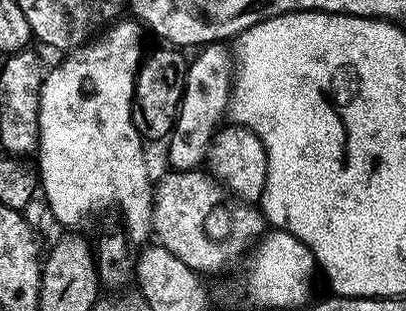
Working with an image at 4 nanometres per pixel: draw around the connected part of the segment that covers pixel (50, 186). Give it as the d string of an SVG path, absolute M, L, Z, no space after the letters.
M116 21L98 36L76 50L70 51L55 67L46 71L40 100L40 134L37 149L37 173L41 194L51 205L51 214L67 228L79 228L90 214L104 214L119 226L111 226L97 244L99 281L104 287L123 281L133 270L133 249L144 245L153 234L153 177L147 171L143 155L144 139L133 124L131 105L135 99L135 81L139 79L139 65L143 63L144 27L138 21Z

